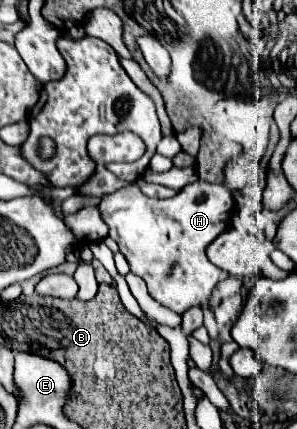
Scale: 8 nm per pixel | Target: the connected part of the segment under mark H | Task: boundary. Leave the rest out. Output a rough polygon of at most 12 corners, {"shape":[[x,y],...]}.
{"shape":[[253,168],[173,198],[137,186],[97,208],[149,296],[177,314],[227,272],[205,248]]}

